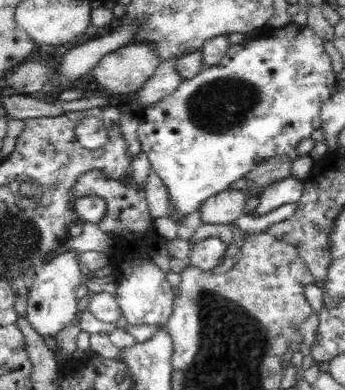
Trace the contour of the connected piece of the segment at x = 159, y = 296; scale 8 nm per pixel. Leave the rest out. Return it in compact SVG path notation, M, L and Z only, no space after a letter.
M90 169L77 178L74 190L76 198L97 195L106 200L107 214L98 224L114 245L109 256L110 265L115 268L117 275L115 297L127 323L165 327L173 311L175 292L165 278L166 272L150 256L153 247L165 240L154 231L155 218L149 212L145 187L137 187L129 171L120 178L111 178L99 169Z

